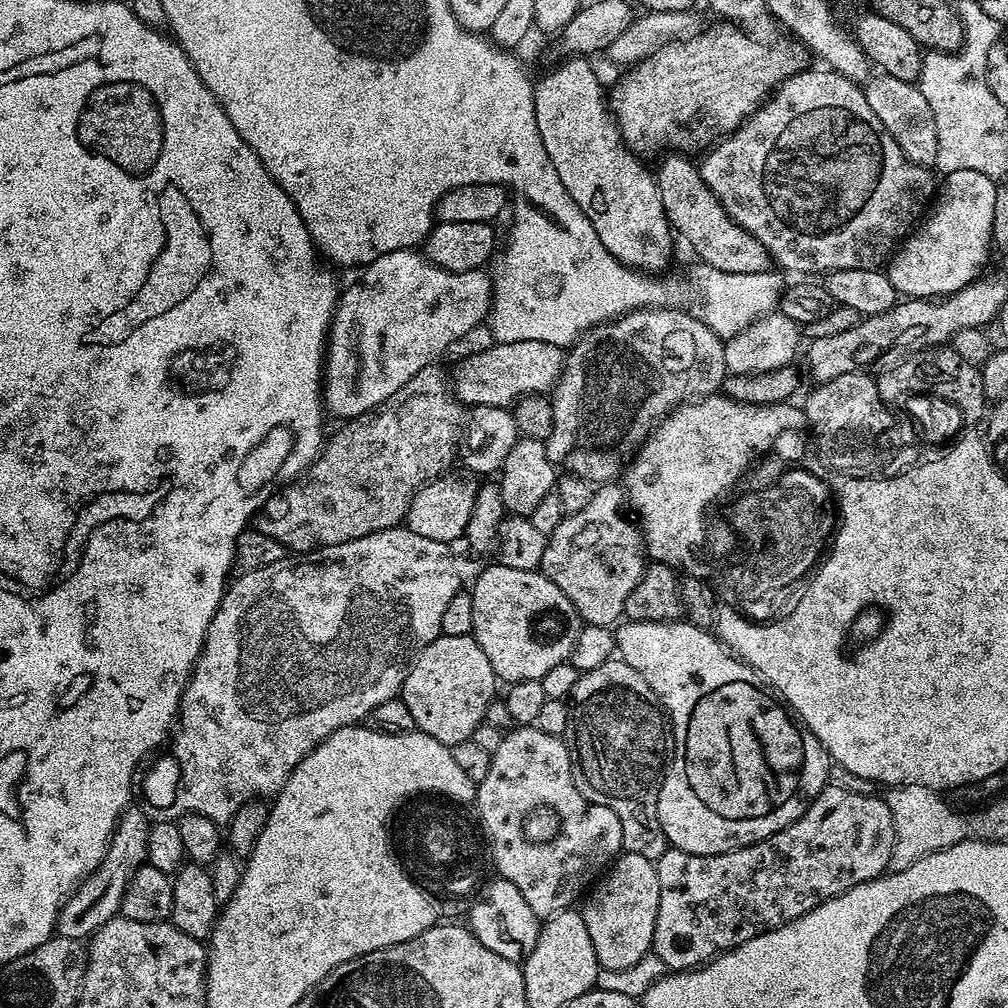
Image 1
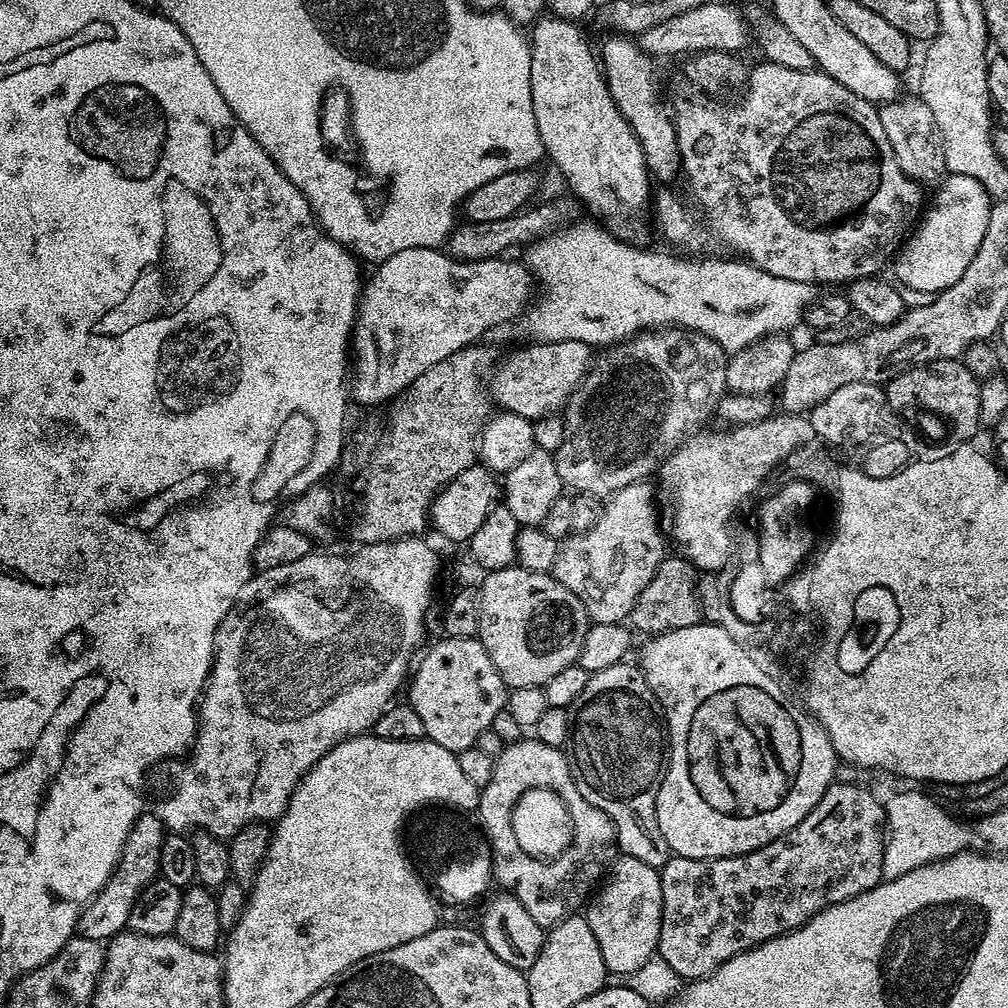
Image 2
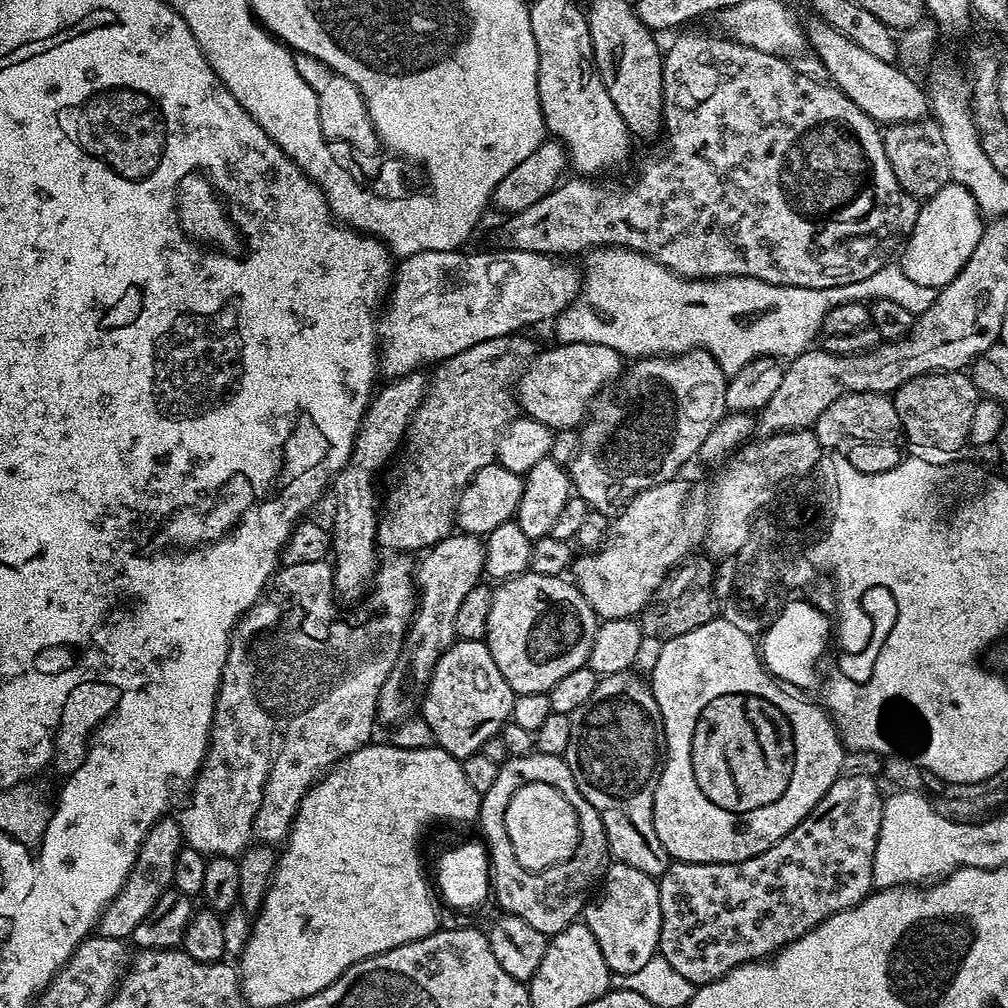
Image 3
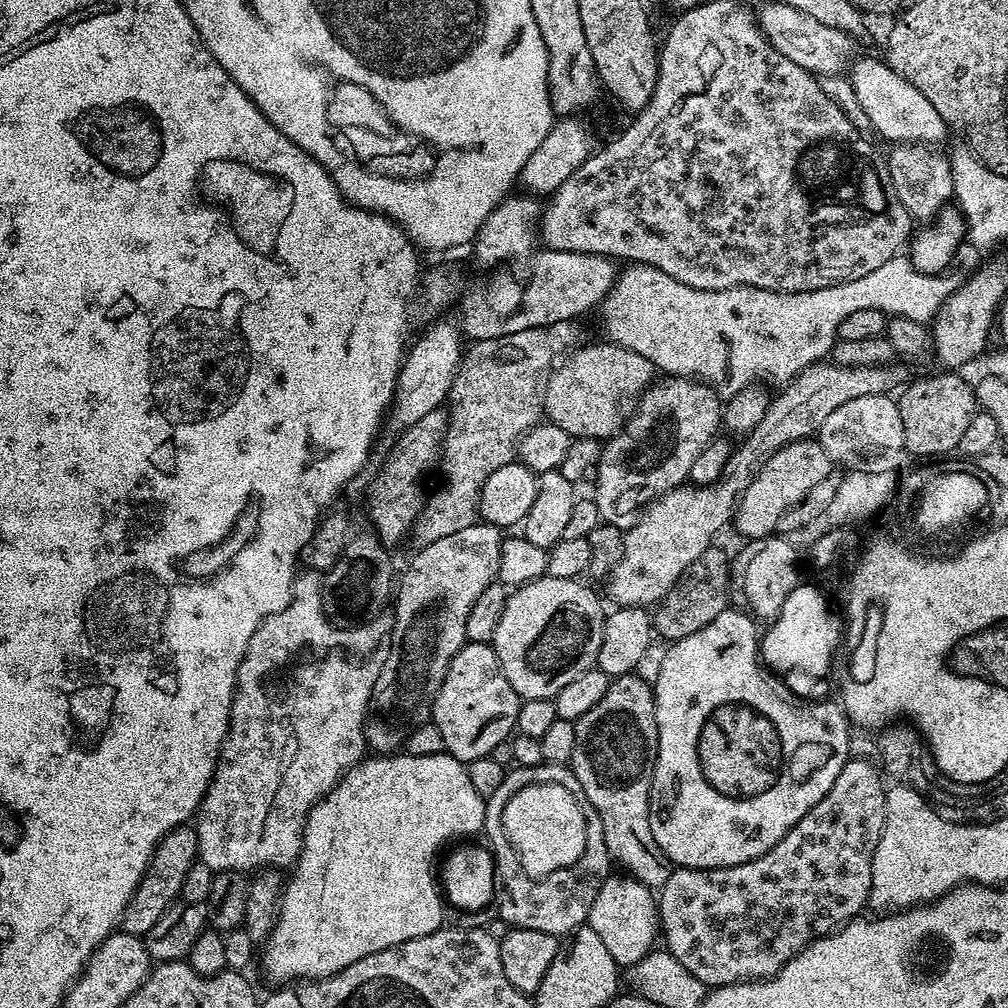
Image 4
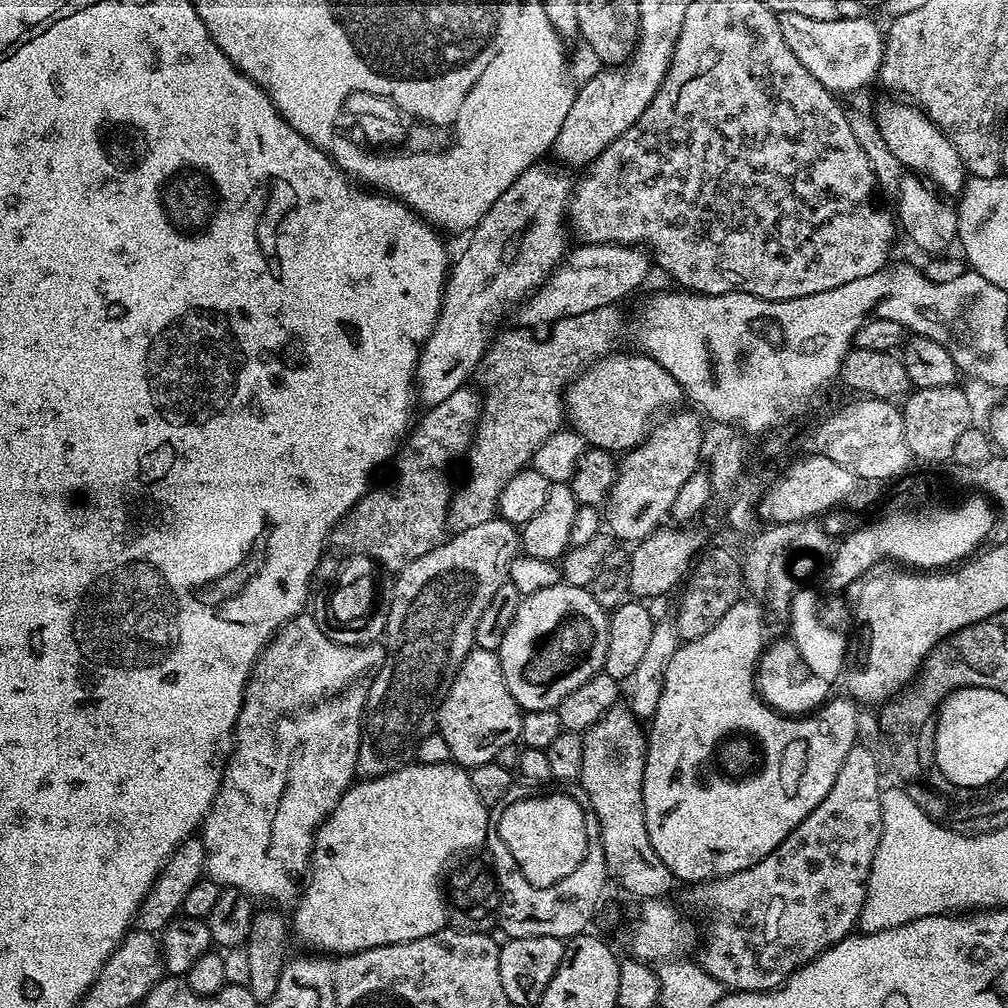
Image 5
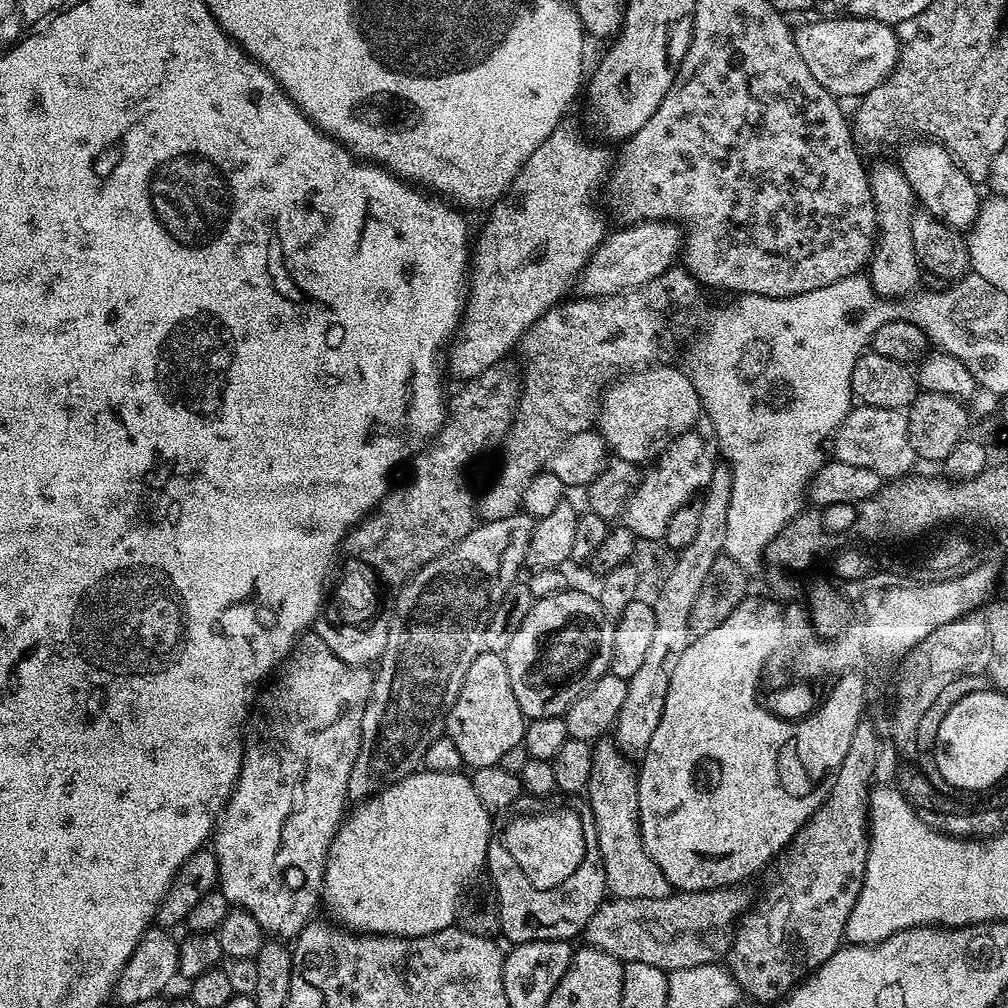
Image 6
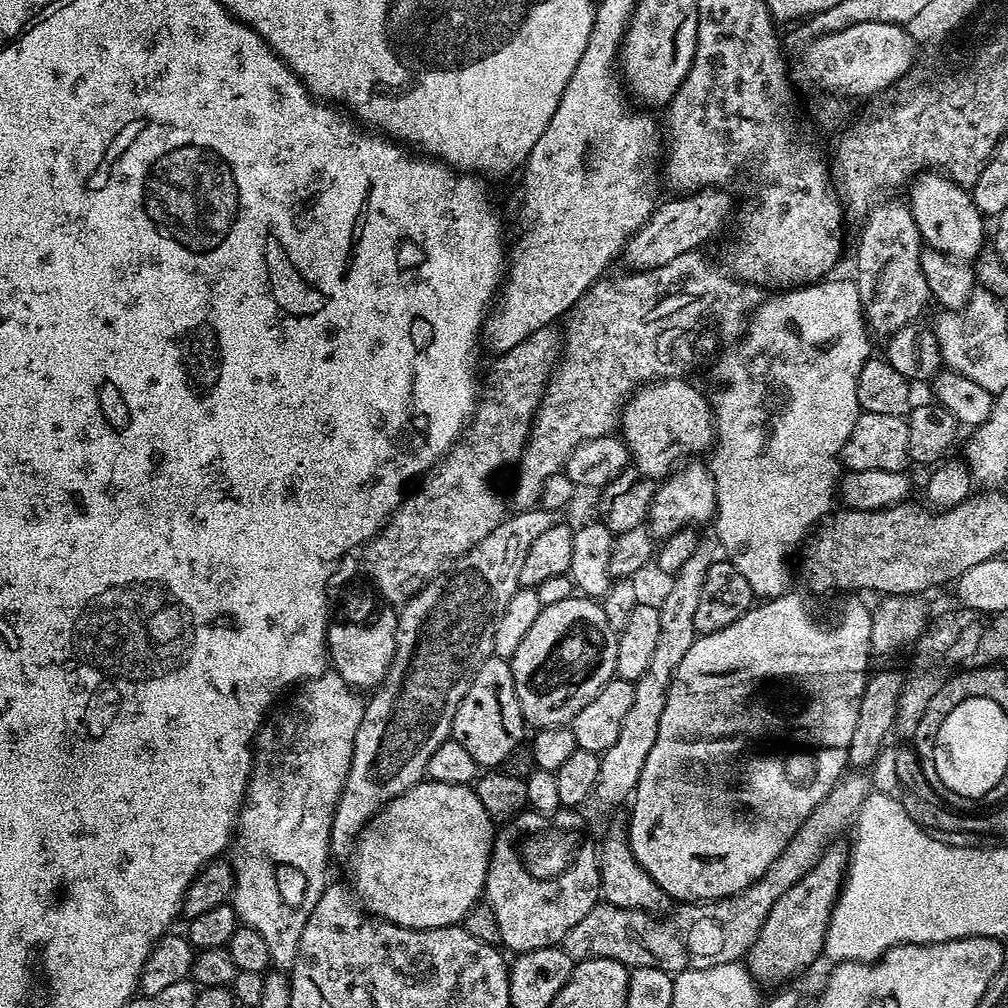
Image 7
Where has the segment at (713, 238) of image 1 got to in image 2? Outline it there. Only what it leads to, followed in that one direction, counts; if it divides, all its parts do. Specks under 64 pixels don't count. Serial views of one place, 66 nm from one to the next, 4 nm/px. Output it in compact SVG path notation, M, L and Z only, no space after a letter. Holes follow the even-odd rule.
M612 34L604 44L602 71L610 94L626 122L634 130L644 151L648 171L660 180L672 180L681 175L680 151L673 117L660 101L660 84L656 81L653 57L649 56L635 39L627 35Z

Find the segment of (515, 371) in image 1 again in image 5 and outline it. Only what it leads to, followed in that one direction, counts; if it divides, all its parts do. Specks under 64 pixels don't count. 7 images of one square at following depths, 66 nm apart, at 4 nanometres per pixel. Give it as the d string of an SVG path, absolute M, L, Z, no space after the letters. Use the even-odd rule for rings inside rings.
M623 350L615 354L600 357L593 364L589 364L566 389L566 416L570 421L571 427L581 436L591 447L604 448L613 454L623 454L630 448L636 448L643 443L646 436L649 435L648 423L652 420L655 412L660 412L663 408L672 410L677 407L676 404L682 400L682 390L654 358L643 354L636 356L627 356Z

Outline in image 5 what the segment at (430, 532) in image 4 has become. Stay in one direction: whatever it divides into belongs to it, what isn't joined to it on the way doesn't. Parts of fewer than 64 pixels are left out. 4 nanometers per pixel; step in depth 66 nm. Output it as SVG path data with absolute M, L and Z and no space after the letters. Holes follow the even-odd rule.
M607 304L598 310L586 310L584 314L567 316L547 329L548 336L539 340L536 334L523 326L512 326L509 332L501 331L493 339L484 354L484 386L480 422L472 437L472 445L466 453L468 460L468 481L455 489L452 505L448 507L449 529L461 532L470 530L470 526L482 526L497 515L500 495L504 487L523 468L529 467L532 457L550 438L550 434L561 431L566 420L566 389L589 364L602 356L615 353L620 340L620 331L624 320L620 317L616 304Z

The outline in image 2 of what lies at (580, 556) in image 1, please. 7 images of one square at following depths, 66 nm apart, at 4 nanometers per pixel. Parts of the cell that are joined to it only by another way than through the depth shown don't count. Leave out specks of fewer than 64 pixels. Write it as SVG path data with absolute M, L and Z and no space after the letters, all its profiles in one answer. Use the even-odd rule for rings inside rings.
M631 484L607 497L598 522L560 544L550 575L586 606L591 623L624 624L634 602L638 602L638 594L646 590L646 582L654 578L654 570L664 561L666 536L657 505L652 505L654 488L650 485Z

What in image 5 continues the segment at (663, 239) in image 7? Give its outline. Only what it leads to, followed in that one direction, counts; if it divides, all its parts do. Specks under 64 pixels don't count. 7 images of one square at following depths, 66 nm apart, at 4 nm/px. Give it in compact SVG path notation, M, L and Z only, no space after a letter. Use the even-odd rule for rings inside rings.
M585 243L579 247L573 247L557 264L551 276L519 305L515 313L517 325L536 330L539 324L551 326L567 316L577 316L586 310L598 310L607 304L616 304L626 299L648 276L650 256L643 247Z

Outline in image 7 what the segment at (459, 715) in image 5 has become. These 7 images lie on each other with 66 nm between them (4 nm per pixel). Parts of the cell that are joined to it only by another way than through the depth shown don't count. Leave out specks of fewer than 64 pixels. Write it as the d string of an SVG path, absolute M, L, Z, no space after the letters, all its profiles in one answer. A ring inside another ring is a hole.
M493 654L476 672L470 690L466 690L466 698L462 698L454 714L451 739L470 753L477 766L492 770L503 765L504 759L525 743L524 731L526 725L522 706L518 706L518 694L514 690L511 663L505 657Z

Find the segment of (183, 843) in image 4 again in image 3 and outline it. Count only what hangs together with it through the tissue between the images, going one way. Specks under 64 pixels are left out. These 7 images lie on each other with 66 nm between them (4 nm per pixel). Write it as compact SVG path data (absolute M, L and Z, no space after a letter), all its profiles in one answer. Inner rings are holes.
M161 818L157 820L155 826L146 834L140 847L140 854L136 857L122 890L118 890L118 894L100 916L99 935L122 941L127 941L132 937L134 929L148 917L150 910L154 910L160 895L173 887L174 862L178 858L181 847L179 819Z

